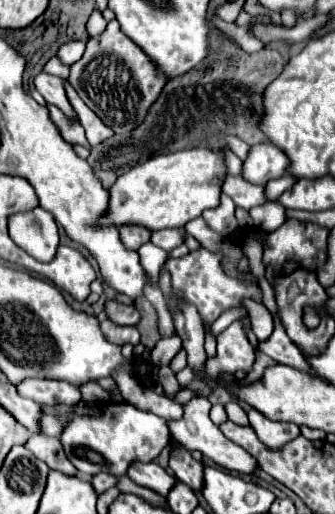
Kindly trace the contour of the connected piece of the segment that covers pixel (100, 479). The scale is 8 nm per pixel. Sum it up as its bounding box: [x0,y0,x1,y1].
[92,473,118,493]

